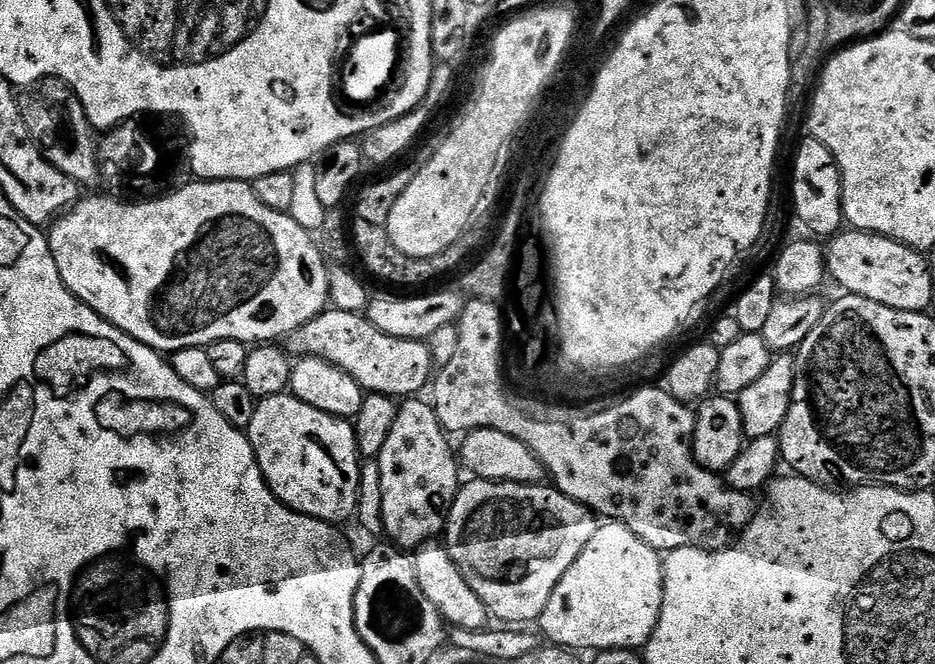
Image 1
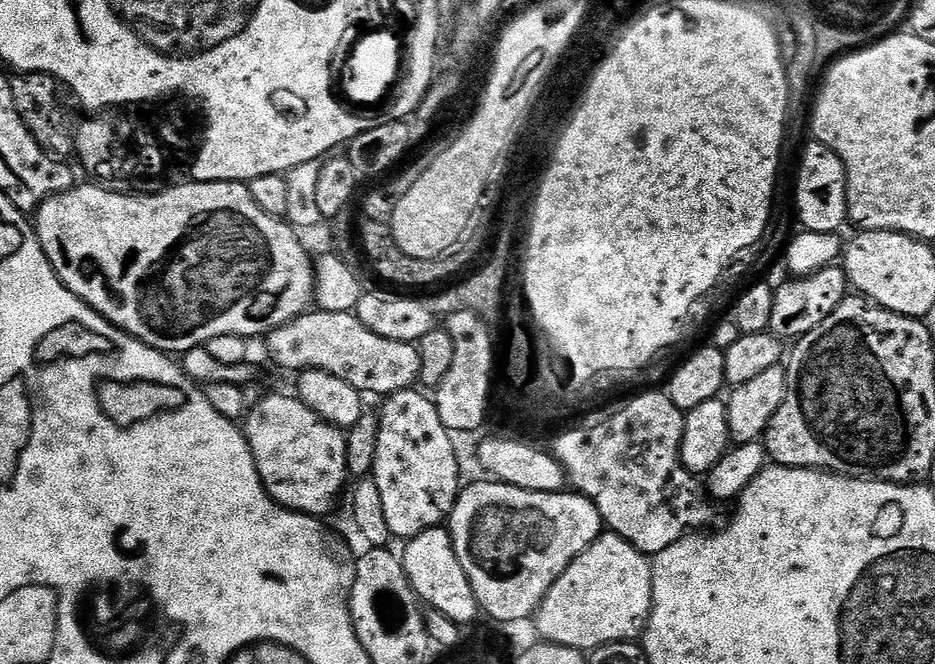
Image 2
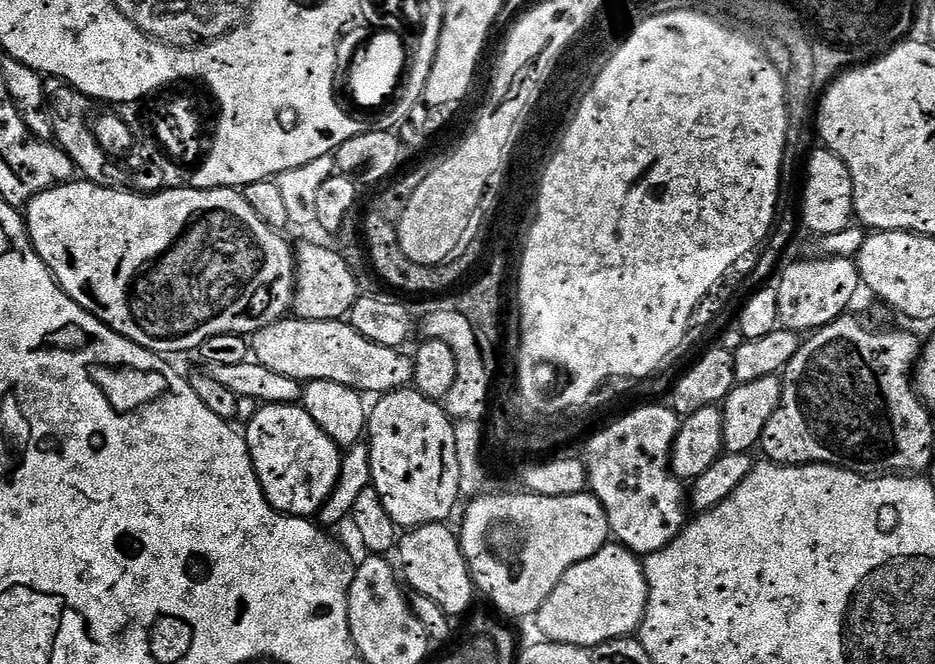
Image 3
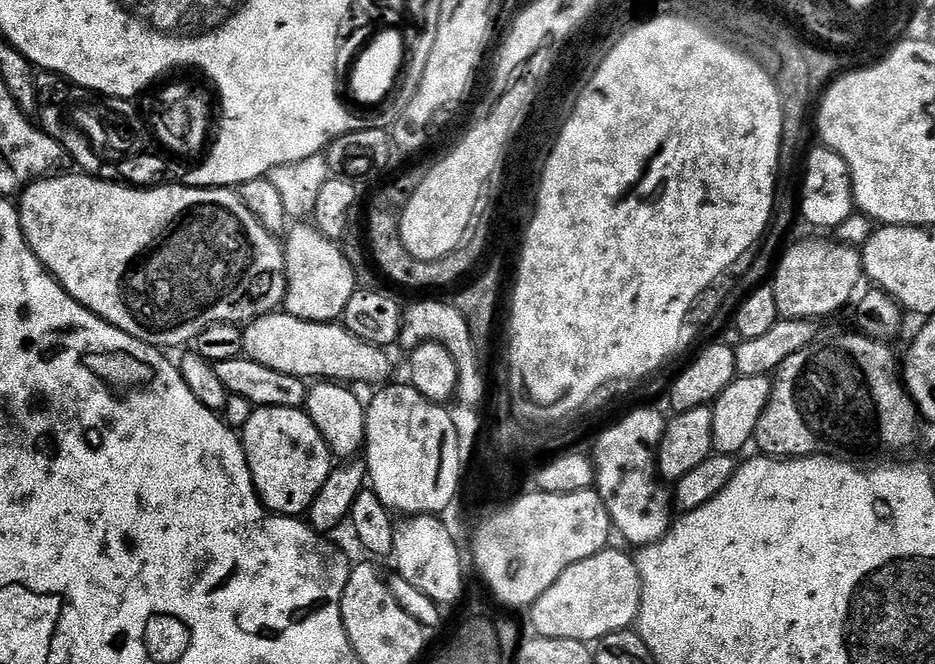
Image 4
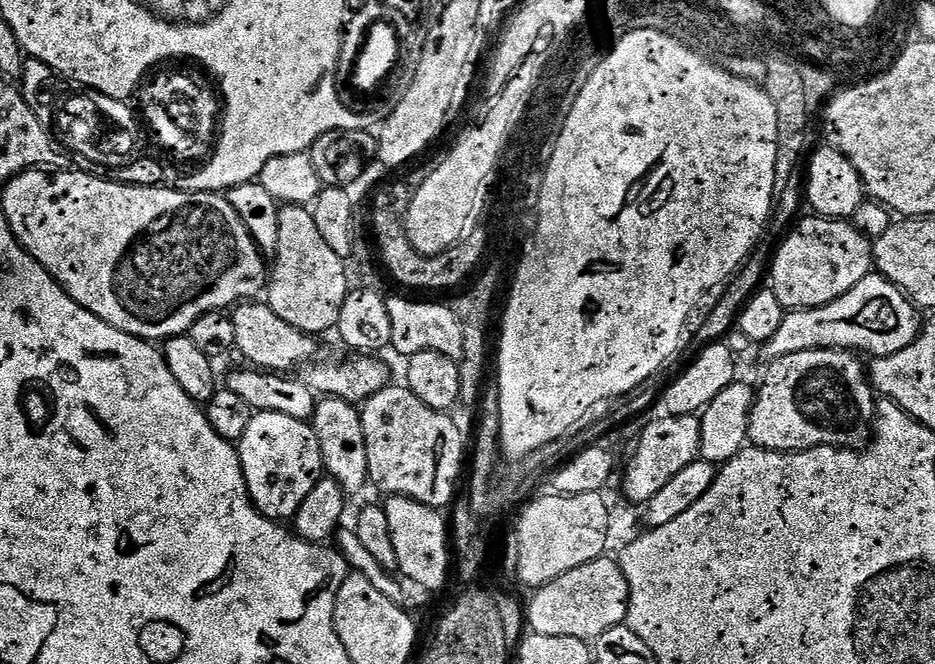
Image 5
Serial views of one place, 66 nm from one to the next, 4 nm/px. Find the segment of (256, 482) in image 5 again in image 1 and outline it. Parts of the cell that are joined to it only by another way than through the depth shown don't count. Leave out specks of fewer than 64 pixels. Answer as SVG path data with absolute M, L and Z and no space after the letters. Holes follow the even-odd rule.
M291 394L265 396L256 405L246 435L258 466L264 471L264 481L285 506L333 526L355 517L362 457L356 451L356 429L351 419L326 414Z

